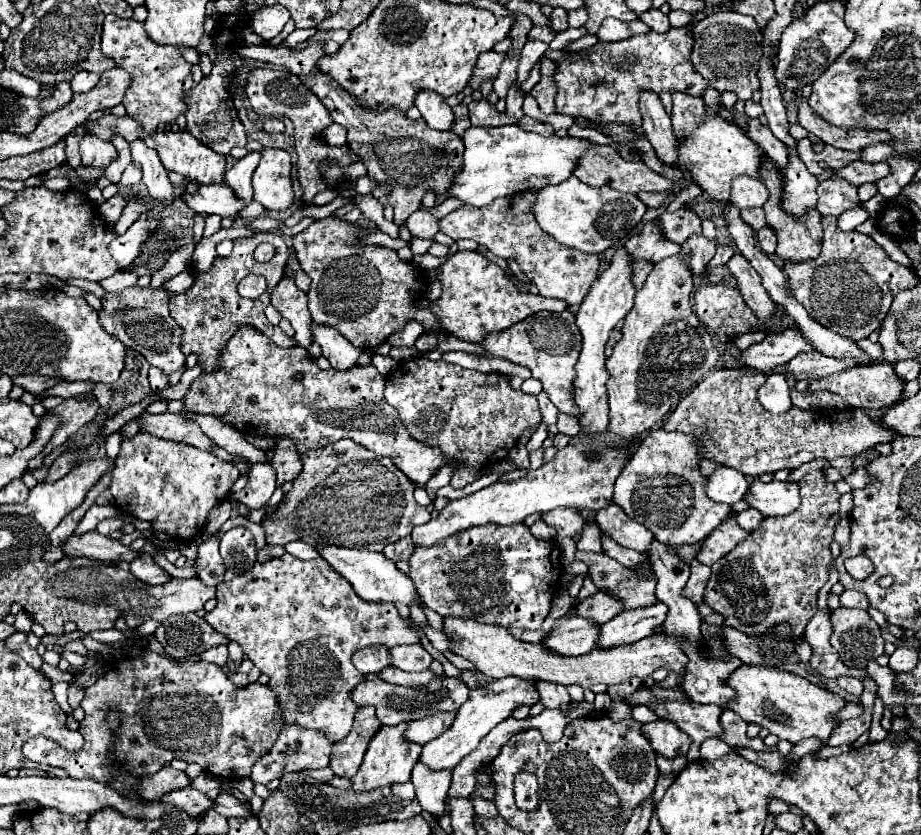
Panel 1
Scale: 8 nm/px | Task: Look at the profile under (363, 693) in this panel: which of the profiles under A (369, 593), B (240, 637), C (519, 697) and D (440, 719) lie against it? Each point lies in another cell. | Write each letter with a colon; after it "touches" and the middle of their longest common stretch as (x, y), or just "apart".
A: apart
B: touches (352, 691)
C: touches (466, 700)
D: touches (433, 713)

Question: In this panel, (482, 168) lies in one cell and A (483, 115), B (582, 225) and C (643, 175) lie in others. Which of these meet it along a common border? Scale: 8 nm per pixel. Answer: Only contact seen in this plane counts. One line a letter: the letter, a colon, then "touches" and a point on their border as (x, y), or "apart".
A: touches (494, 125)
B: touches (555, 184)
C: touches (580, 158)

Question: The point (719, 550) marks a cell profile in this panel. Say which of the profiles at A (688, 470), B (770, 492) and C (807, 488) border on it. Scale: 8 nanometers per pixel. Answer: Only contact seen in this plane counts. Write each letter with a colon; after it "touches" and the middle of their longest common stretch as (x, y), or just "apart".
A: touches (714, 528)
B: apart
C: touches (730, 550)

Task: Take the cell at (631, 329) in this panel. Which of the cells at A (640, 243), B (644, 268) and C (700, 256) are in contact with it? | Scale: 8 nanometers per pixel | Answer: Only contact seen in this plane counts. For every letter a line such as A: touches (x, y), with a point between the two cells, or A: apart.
A: touches (668, 256)
B: touches (645, 279)
C: touches (687, 262)

